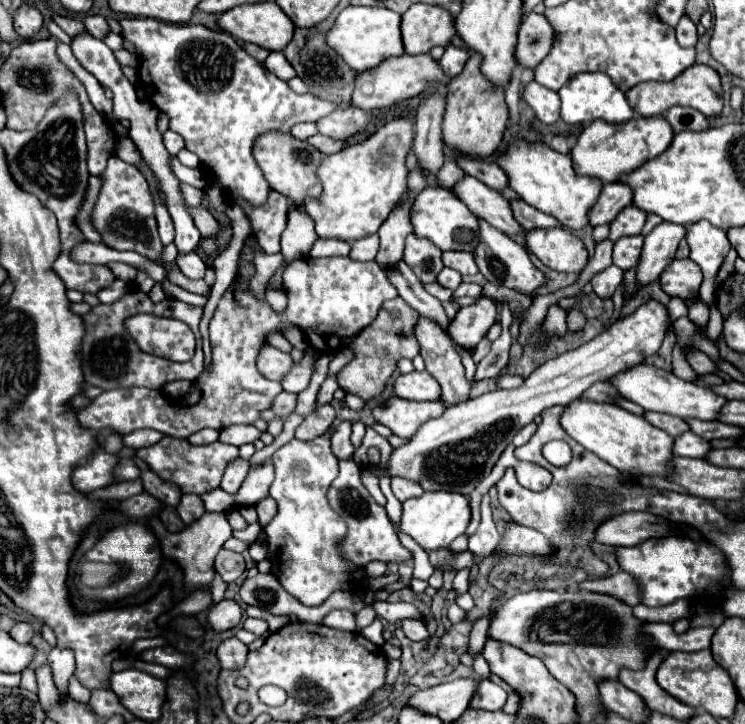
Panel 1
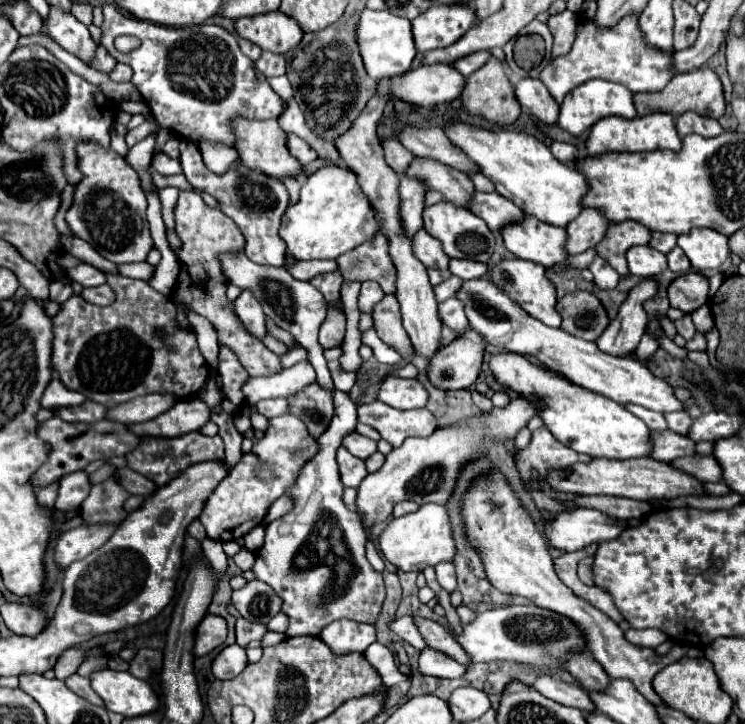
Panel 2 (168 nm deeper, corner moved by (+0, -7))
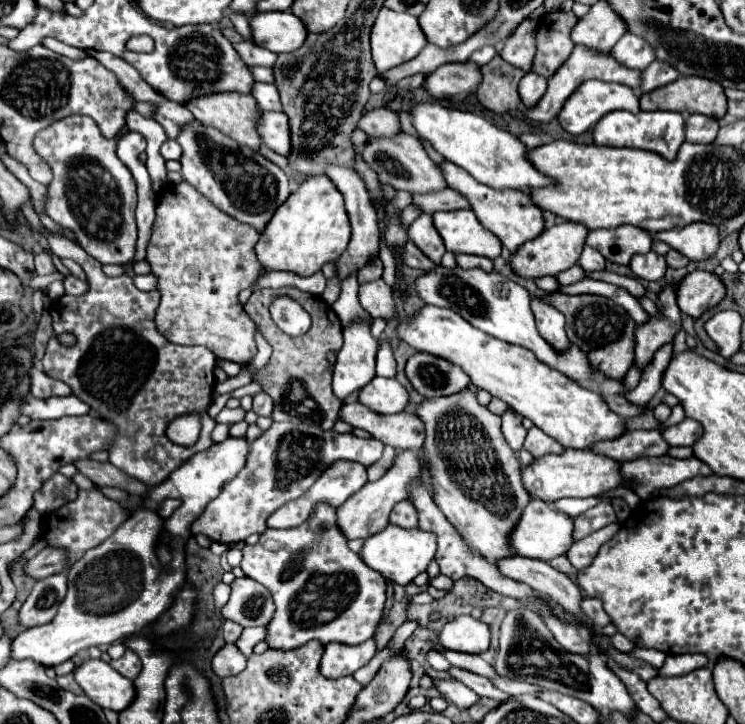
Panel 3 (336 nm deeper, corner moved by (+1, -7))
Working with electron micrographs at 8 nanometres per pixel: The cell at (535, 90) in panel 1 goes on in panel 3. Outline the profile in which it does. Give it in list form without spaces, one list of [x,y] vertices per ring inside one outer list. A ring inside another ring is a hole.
[[[526,73],[524,79],[520,81],[520,99],[524,107],[534,107],[534,103],[538,103],[542,99],[542,95],[546,93],[546,77],[538,75],[538,73]]]

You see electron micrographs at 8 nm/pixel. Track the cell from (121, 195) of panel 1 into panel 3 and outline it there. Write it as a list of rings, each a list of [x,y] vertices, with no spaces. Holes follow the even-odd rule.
[[[70,115],[38,131],[32,145],[52,169],[44,213],[62,229],[74,231],[80,247],[100,263],[130,263],[138,239],[134,219],[136,183],[116,155],[116,139],[106,139],[94,119]]]

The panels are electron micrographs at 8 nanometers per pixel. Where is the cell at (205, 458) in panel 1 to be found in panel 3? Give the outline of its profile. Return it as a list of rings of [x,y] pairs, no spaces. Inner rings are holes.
[[[48,231],[50,251],[58,257],[74,259],[86,273],[90,289],[80,297],[60,297],[50,307],[54,333],[72,333],[76,343],[66,347],[50,339],[41,360],[43,370],[52,379],[66,383],[72,393],[100,413],[116,427],[116,437],[108,447],[110,463],[148,487],[162,483],[174,469],[198,451],[212,445],[210,433],[214,421],[202,415],[200,439],[192,447],[180,447],[166,437],[166,427],[174,417],[186,411],[206,411],[210,405],[216,377],[216,355],[206,347],[172,345],[154,325],[158,291],[140,291],[128,275],[106,277],[102,265],[90,259],[82,247],[72,243],[62,231]]]

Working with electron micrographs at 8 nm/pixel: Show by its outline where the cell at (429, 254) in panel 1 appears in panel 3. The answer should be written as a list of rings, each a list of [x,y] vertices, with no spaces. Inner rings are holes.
[[[422,213],[408,229],[408,239],[434,263],[440,263],[442,255],[446,253],[444,241],[434,227],[434,219],[428,213]]]

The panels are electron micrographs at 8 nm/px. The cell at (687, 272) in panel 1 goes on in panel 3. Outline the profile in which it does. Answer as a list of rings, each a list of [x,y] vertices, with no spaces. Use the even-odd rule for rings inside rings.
[[[692,271],[678,285],[678,307],[682,313],[698,319],[708,309],[716,307],[726,295],[726,287],[716,273]]]

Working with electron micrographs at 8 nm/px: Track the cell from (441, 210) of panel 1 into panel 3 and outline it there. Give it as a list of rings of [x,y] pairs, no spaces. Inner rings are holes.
[[[470,209],[434,213],[434,225],[448,251],[496,259],[502,251],[500,239],[484,229]]]

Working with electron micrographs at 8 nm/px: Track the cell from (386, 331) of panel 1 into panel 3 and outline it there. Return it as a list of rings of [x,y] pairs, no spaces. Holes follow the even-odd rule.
[[[384,279],[362,283],[358,293],[362,309],[366,309],[374,319],[384,317],[390,319],[394,315],[394,299],[392,289],[384,283]]]

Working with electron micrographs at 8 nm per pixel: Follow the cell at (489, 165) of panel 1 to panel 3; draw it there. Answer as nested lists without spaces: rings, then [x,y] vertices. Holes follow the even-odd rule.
[[[378,107],[378,109],[372,109],[372,111],[366,111],[358,123],[356,123],[356,129],[364,131],[368,137],[376,137],[376,135],[396,135],[400,131],[400,123],[398,123],[398,117],[396,113],[392,113],[390,109],[384,109],[384,107]]]

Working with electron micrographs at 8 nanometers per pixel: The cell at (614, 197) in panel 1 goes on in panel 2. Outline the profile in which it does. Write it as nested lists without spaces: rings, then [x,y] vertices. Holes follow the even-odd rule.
[[[585,207],[577,219],[567,225],[567,253],[577,255],[595,247],[609,227],[609,219],[599,209]]]

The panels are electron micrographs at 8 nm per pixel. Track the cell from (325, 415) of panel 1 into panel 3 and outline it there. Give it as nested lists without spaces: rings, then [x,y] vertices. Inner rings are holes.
[[[296,287],[254,291],[252,297],[250,297],[250,301],[244,305],[244,309],[246,309],[248,315],[256,321],[260,335],[262,335],[262,337],[272,345],[272,349],[274,349],[270,361],[268,361],[262,369],[258,369],[258,371],[254,373],[254,377],[252,377],[252,379],[254,379],[256,383],[260,383],[262,389],[274,399],[272,419],[274,419],[274,421],[286,421],[286,419],[290,419],[292,423],[302,421],[302,423],[312,423],[312,425],[316,425],[316,427],[320,427],[320,429],[332,429],[332,425],[334,425],[336,419],[338,419],[338,407],[342,407],[342,401],[332,393],[332,367],[330,367],[330,363],[328,363],[328,353],[338,353],[340,347],[342,347],[342,323],[340,323],[338,315],[332,311],[332,307],[330,307],[324,299],[320,299],[320,297],[316,297],[316,295],[310,295],[310,293],[304,293],[304,291],[296,289]],[[280,295],[288,295],[290,299],[298,301],[298,303],[310,313],[310,317],[312,317],[312,327],[310,327],[304,335],[300,335],[300,337],[290,337],[290,335],[282,333],[282,331],[272,323],[272,317],[270,317],[270,311],[268,311],[268,309],[270,309],[272,301],[274,301],[276,297],[280,297]]]

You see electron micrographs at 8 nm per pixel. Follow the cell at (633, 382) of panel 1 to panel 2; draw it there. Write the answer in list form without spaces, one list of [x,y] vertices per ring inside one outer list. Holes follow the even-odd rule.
[[[485,279],[463,281],[463,287],[455,297],[465,303],[469,325],[475,331],[479,331],[487,343],[499,349],[535,355],[553,371],[563,373],[571,383],[585,387],[589,391],[601,393],[619,405],[635,403],[657,413],[685,411],[683,403],[675,397],[673,387],[665,379],[655,377],[647,369],[645,363],[629,359],[629,357],[613,357],[609,353],[603,353],[591,341],[579,339],[575,335],[567,335],[563,329],[553,329],[539,323],[537,319],[527,315],[517,303],[513,303],[503,291],[499,291],[491,281],[485,281]]]

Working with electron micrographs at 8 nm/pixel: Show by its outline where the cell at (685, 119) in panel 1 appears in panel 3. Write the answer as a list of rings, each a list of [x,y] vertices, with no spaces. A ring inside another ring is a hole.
[[[688,115],[686,119],[686,141],[690,143],[712,143],[718,133],[718,119],[706,115]]]

